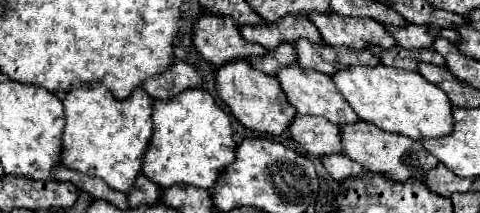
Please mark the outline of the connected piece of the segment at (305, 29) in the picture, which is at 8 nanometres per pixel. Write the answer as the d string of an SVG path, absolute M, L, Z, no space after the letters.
M282 16L276 22L240 26L240 34L244 36L244 40L260 44L264 48L276 48L280 42L294 42L300 36L314 44L322 42L316 26L304 16Z

